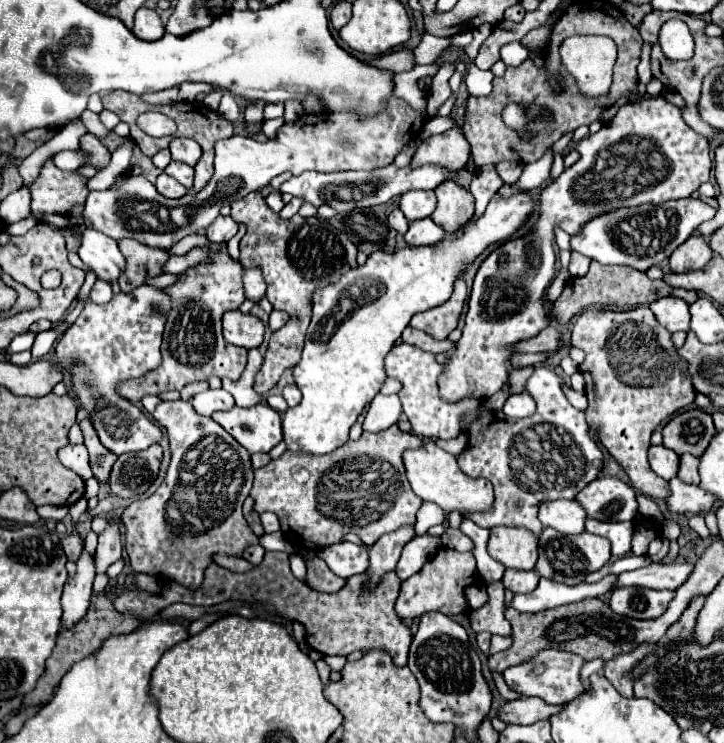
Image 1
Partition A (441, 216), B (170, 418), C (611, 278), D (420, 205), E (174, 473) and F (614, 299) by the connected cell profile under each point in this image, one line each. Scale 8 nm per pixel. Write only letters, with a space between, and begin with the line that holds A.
A
B E
C F
D

